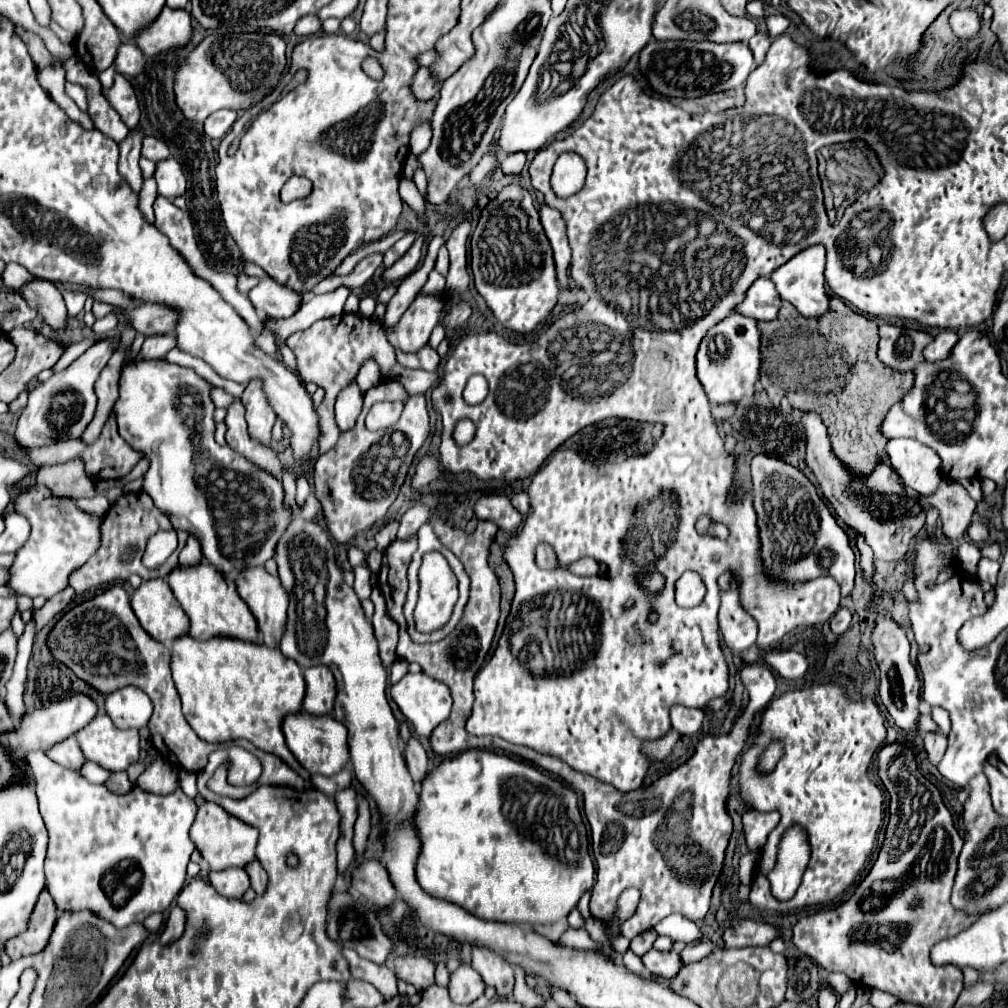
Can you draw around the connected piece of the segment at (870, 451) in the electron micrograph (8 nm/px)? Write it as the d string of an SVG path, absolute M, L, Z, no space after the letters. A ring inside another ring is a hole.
M831 298L831 312L821 318L803 318L789 302L783 302L775 320L759 322L761 384L771 402L781 404L785 396L791 408L817 412L829 430L833 454L837 454L853 474L869 474L869 470L883 460L887 438L879 426L889 408L911 388L911 382L903 382L903 374L889 370L877 358L877 328L877 322L851 310L841 298ZM835 354L845 354L849 367ZM846 374L845 386L829 392L837 386L838 375Z

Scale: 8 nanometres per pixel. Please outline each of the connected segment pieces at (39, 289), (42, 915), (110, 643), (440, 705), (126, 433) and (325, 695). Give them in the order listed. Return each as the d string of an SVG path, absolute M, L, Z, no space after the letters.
M37 278L35 282L25 284L19 294L31 308L39 312L43 322L49 324L53 330L67 328L67 308L63 304L63 296L49 280Z
M45 888L39 894L37 906L33 908L33 914L29 916L29 926L25 928L25 932L17 934L17 938L9 938L9 942L5 944L7 954L13 960L17 960L21 956L41 952L49 942L55 920L57 920L57 908L55 908L55 902Z
M113 586L107 592L67 610L47 634L47 648L51 656L69 666L75 676L85 680L91 688L101 694L109 694L121 686L137 686L153 702L153 716L149 720L149 730L153 746L169 758L171 764L181 766L189 772L199 772L205 768L207 756L229 744L209 744L203 742L193 728L187 724L181 712L181 700L171 680L171 648L153 640L137 622L131 610L129 596L121 586Z
M407 672L389 692L419 736L429 736L433 728L449 716L453 702L449 688L423 672Z
M139 360L123 368L119 398L113 406L121 438L149 460L149 470L143 474L141 490L153 498L155 506L173 522L173 528L193 534L201 542L205 558L217 570L263 566L275 556L275 546L291 522L291 512L283 504L283 486L281 480L257 468L235 450L215 442L213 410L211 384L191 368L167 360Z
M313 666L305 672L307 692L303 700L303 710L313 716L323 716L333 712L335 696L335 678L327 666Z

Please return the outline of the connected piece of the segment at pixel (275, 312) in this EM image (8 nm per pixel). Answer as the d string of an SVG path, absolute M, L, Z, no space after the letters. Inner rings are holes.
M265 276L249 292L249 300L257 312L273 318L289 318L301 306L301 296L293 294L289 288L279 286L273 278Z

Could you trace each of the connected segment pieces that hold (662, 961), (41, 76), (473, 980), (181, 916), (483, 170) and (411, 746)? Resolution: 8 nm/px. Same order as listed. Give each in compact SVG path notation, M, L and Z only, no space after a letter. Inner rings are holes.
M649 950L649 954L641 956L643 966L659 978L673 978L681 970L681 960L677 952L659 952L659 950Z
M55 60L55 66L39 70L37 72L37 82L65 110L65 114L69 118L73 118L75 122L79 122L81 126L85 126L87 130L91 130L93 128L93 120L85 112L81 112L75 106L75 102L71 98L67 98L67 94L65 94L65 88L63 88L63 84L65 84L65 70L63 70L61 64L63 64L61 60Z
M461 964L455 972L451 972L447 988L455 1004L471 1004L483 994L485 982L469 964Z
M175 906L171 910L171 914L167 918L167 924L165 924L165 930L163 930L161 938L159 938L161 944L175 942L183 934L183 930L185 930L185 912L179 906Z
M488 152L473 169L473 172L469 174L469 182L471 182L471 184L479 184L479 182L494 168L496 160L493 156L494 154Z
M411 738L409 744L407 744L407 754L405 754L405 760L407 760L407 768L417 784L417 788L421 786L421 782L425 780L425 776L429 774L431 766L429 766L429 758L423 750L423 746L419 744L417 738Z

